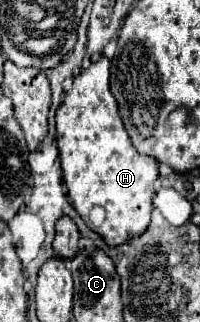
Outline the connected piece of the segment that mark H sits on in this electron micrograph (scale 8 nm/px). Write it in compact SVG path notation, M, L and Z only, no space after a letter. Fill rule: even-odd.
M106 56L98 58L98 62L90 62L88 68L82 68L56 110L56 144L64 184L74 208L90 229L106 240L106 244L118 246L132 236L142 234L150 224L158 160L134 150L118 116L118 104L114 102L108 80L110 60ZM96 206L104 208L106 213L100 226L92 225L89 218L90 211Z

